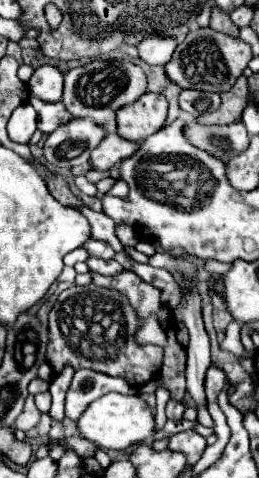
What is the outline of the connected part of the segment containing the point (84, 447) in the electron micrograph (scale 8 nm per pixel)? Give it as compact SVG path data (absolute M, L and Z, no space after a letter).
M77 436L68 437L65 441L81 458L93 457L97 449L95 444Z

